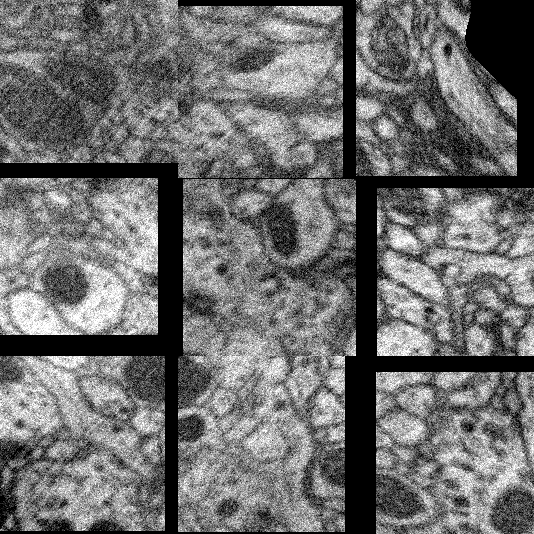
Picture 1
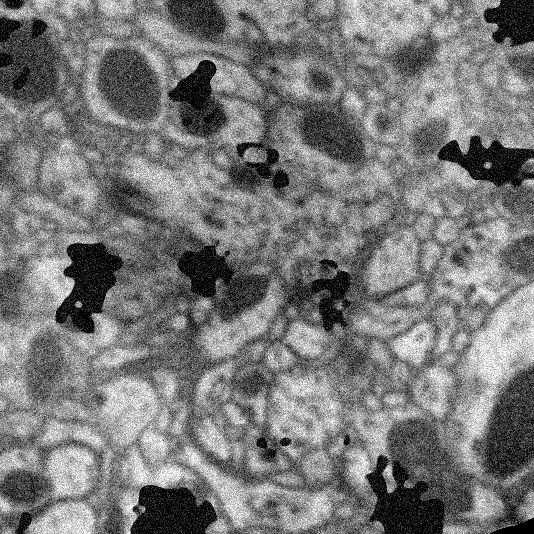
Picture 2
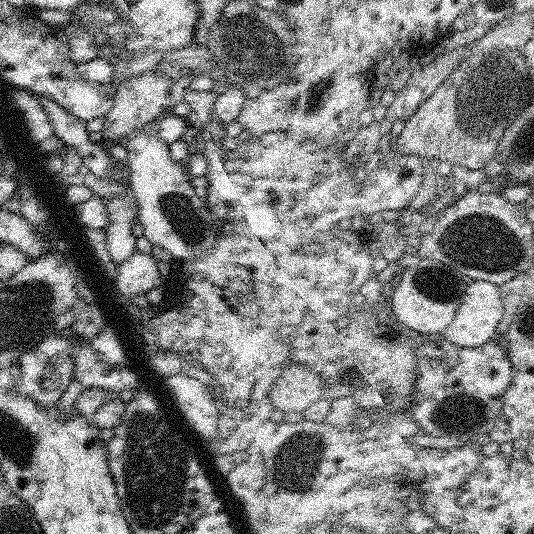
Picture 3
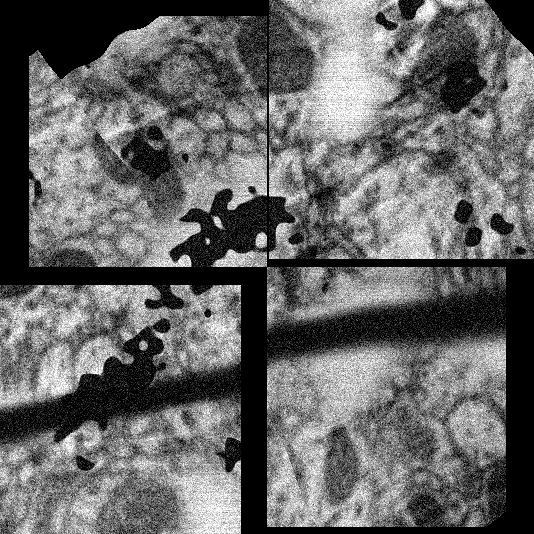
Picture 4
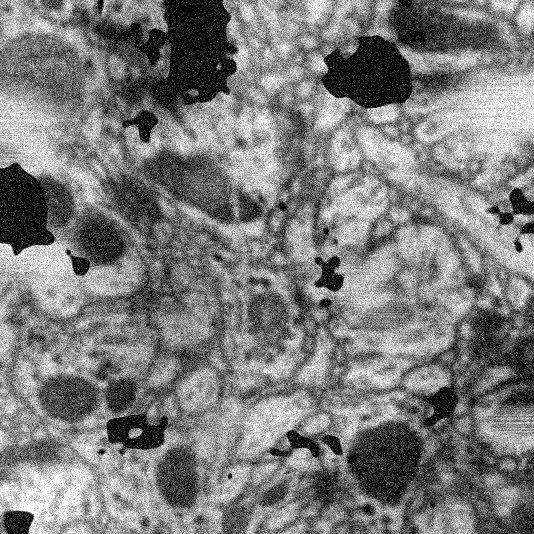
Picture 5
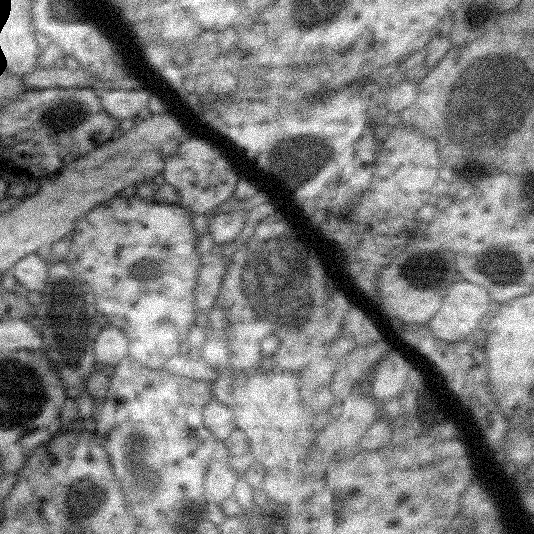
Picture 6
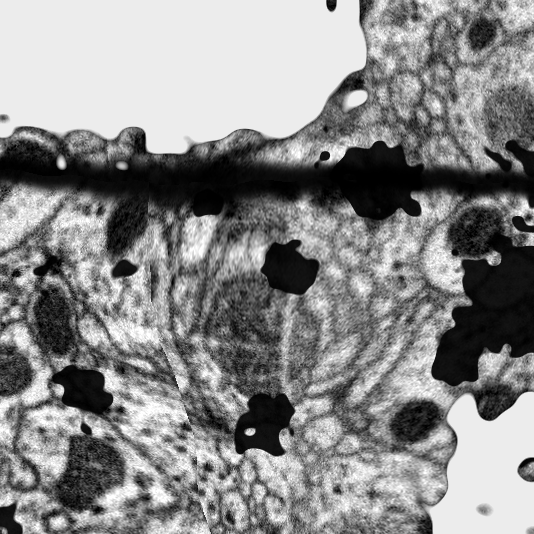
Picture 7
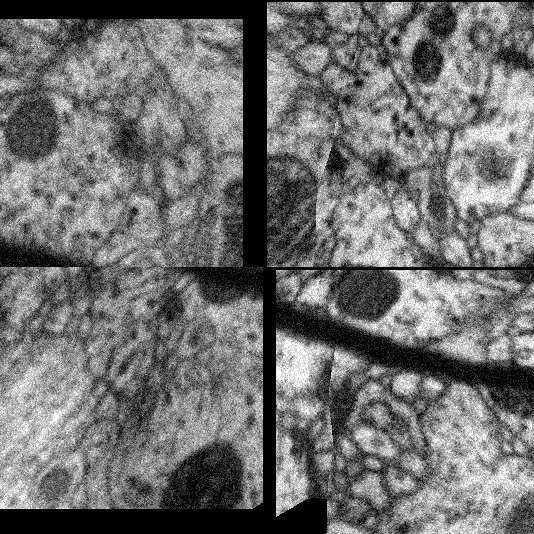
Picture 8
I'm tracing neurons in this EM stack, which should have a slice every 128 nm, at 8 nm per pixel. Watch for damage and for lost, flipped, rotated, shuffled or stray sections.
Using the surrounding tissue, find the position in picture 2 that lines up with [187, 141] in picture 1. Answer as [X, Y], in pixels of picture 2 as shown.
[119, 299]

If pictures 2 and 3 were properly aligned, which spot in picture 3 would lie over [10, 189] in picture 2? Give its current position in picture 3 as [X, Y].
[426, 122]

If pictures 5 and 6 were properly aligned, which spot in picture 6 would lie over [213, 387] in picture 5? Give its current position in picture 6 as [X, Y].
[343, 361]

